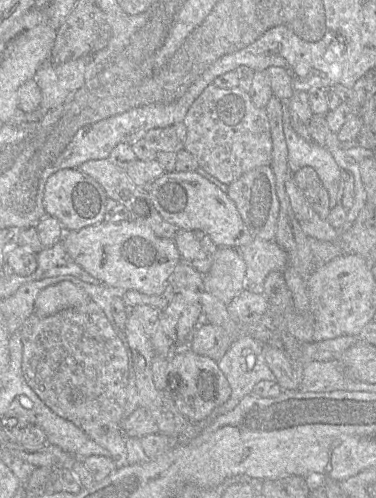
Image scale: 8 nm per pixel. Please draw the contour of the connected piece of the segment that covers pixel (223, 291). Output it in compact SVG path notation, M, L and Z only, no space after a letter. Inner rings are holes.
M219 247L212 254L205 288L225 302L247 288L246 263L236 248Z

